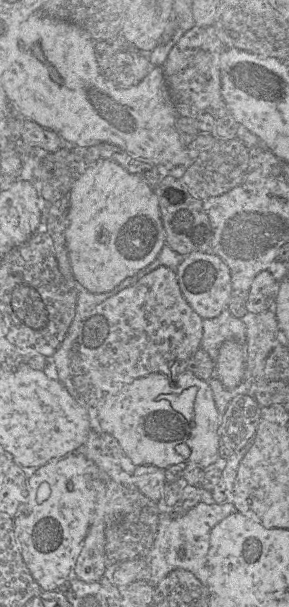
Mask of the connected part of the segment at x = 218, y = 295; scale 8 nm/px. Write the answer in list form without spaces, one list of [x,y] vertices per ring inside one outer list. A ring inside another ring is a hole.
[[[211,251],[189,254],[179,264],[175,273],[183,297],[202,319],[215,318],[228,307],[232,294],[231,273],[219,256]]]

